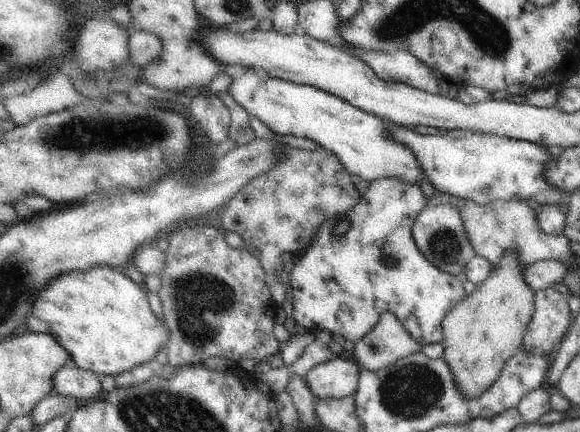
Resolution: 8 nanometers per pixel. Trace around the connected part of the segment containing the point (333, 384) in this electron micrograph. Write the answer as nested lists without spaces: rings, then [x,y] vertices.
[[[339,355],[308,370],[305,380],[311,393],[319,399],[353,396],[358,389],[360,370],[358,364]]]

